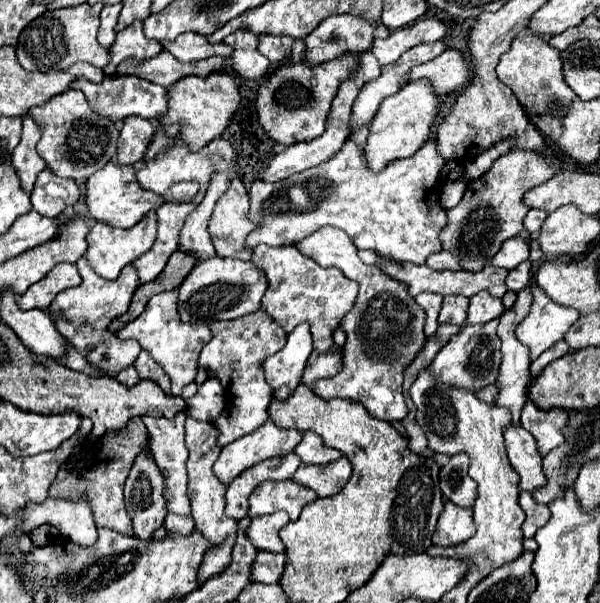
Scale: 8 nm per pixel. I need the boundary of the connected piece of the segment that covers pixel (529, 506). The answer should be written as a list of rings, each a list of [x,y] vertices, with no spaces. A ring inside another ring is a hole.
[[[528,491],[520,493],[520,507],[524,507],[524,513],[526,513],[526,521],[522,527],[524,537],[534,537],[536,529],[540,529],[548,523],[550,509],[548,509],[548,505],[534,501],[534,497]]]

